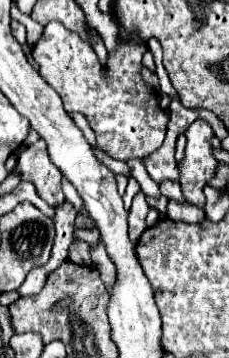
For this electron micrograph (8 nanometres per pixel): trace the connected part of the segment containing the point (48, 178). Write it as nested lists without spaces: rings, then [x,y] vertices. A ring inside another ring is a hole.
[[[42,139],[20,151],[16,171],[20,173],[22,181],[34,183],[36,193],[50,207],[58,207],[64,203],[64,193],[60,185],[62,175],[58,175],[58,169],[50,163],[46,155],[46,143],[42,143]]]

